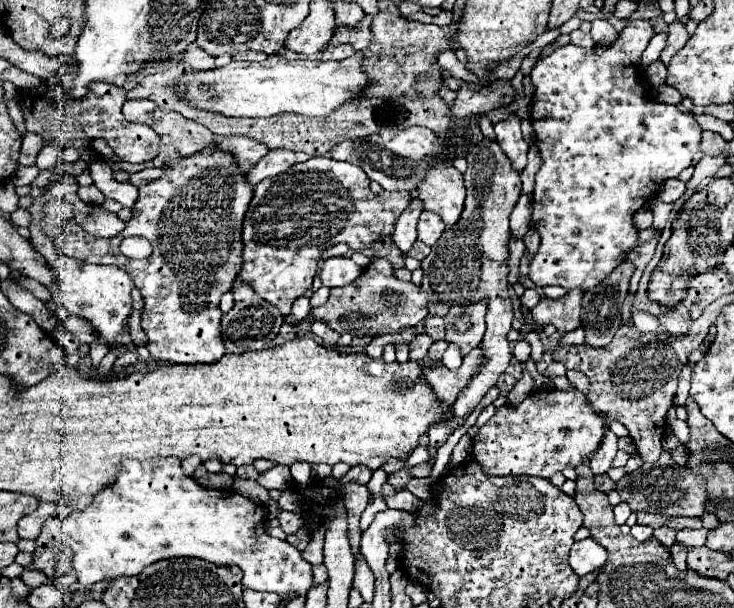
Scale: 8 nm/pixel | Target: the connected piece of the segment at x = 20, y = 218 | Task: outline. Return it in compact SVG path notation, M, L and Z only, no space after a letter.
M16 209L12 215L10 215L10 221L14 223L14 225L18 225L18 227L28 227L30 225L30 221L32 221L32 213L28 211L28 209Z

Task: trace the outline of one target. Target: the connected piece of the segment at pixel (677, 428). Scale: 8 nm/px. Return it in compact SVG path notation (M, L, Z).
M674 407L668 411L668 419L666 419L666 421L668 421L668 425L674 429L674 435L680 439L680 443L686 445L686 441L690 441L690 431L688 431L688 425L686 425L684 421L678 421Z

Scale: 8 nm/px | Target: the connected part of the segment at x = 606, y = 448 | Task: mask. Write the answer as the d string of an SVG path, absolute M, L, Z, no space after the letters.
M606 425L606 435L598 447L598 451L592 453L590 457L590 467L592 467L592 473L594 475L600 475L600 473L606 473L610 467L612 467L612 459L618 451L618 437L610 431L610 427Z

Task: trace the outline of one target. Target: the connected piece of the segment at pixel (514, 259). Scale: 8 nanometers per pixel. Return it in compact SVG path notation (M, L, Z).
M510 237L508 241L508 249L510 249L510 255L508 255L508 267L510 267L510 273L508 273L508 283L514 285L518 281L518 263L520 259L524 257L524 241L520 237Z

